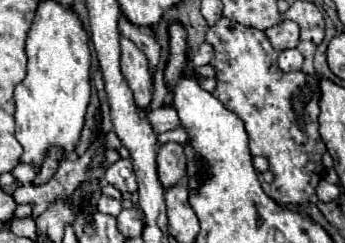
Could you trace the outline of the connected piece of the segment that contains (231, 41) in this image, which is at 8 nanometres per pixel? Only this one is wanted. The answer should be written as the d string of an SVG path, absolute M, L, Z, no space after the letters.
M228 18L218 20L206 32L206 42L214 48L214 60L210 66L216 72L216 90L214 96L238 118L244 122L248 138L250 138L250 154L264 156L270 164L270 172L274 174L272 186L282 194L278 196L280 206L306 206L314 194L316 186L322 180L324 166L322 154L326 152L324 142L318 134L318 114L320 114L320 78L304 72L282 72L276 64L278 52L270 44L264 32L254 30L250 26L236 24Z

